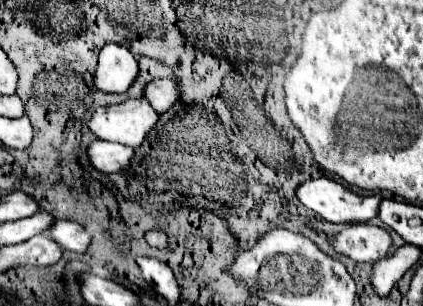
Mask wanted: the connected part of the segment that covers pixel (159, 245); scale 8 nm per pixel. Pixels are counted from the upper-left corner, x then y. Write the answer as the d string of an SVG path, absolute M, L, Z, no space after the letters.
M162 229L146 231L144 237L146 237L146 243L148 243L150 247L156 247L156 249L166 249L166 247L168 247L168 233L162 231Z

